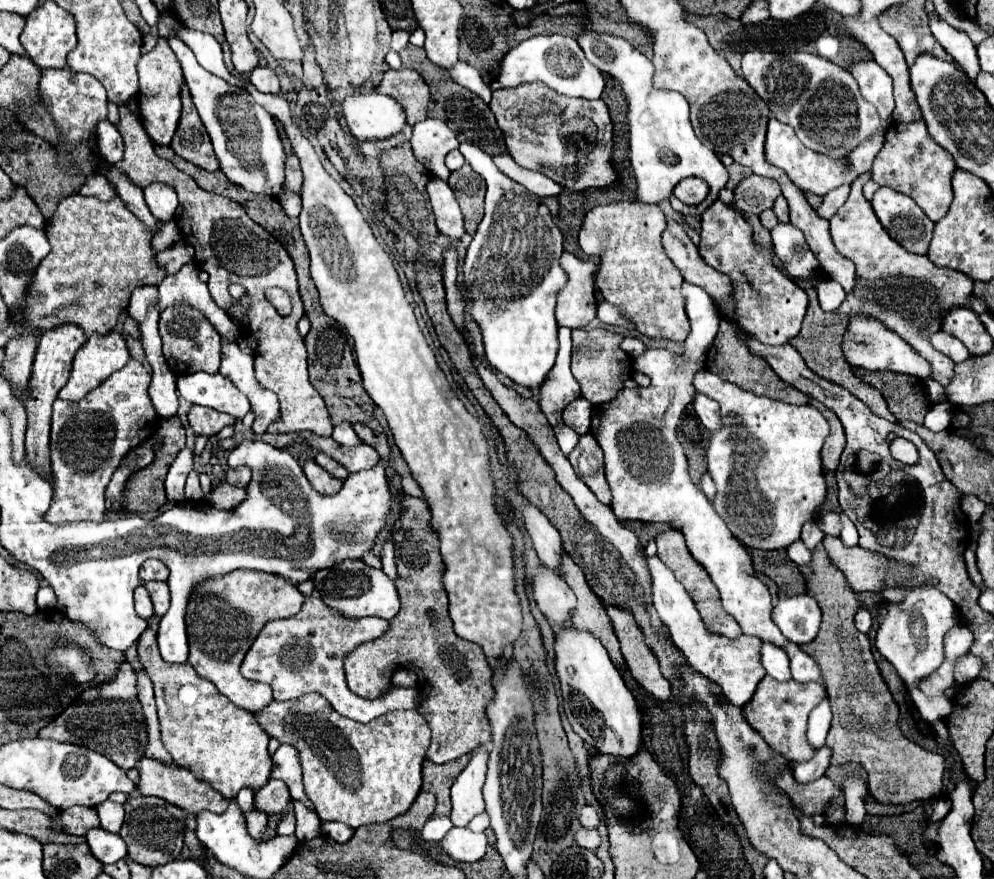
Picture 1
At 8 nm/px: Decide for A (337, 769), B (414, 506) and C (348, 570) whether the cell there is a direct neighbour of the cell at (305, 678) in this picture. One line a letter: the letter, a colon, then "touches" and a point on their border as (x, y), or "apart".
A: touches (340, 713)
B: touches (344, 668)
C: touches (346, 616)

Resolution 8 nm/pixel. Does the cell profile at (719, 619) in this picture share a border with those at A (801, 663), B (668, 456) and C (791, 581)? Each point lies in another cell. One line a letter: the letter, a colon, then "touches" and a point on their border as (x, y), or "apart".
A: apart
B: touches (710, 579)
C: apart

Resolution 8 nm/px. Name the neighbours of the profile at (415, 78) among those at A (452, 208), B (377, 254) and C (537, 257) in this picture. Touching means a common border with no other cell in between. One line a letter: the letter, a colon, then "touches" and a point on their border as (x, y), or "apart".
A: apart
B: apart
C: touches (419, 122)

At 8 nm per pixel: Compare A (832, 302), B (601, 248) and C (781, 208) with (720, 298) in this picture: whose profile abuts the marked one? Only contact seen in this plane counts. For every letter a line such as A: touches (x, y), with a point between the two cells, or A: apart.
A: apart
B: touches (666, 252)
C: apart

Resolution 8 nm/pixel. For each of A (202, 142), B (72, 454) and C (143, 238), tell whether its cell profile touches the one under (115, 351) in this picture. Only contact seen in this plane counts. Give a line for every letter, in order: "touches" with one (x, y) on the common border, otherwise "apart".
A: apart
B: touches (96, 386)
C: touches (100, 334)

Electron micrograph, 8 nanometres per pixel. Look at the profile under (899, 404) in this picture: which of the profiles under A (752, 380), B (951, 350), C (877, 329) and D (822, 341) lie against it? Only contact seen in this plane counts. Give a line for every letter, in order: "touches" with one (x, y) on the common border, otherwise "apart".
A: apart
B: apart
C: touches (887, 370)
D: touches (877, 390)

